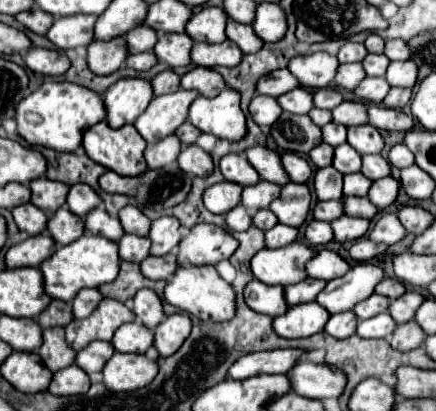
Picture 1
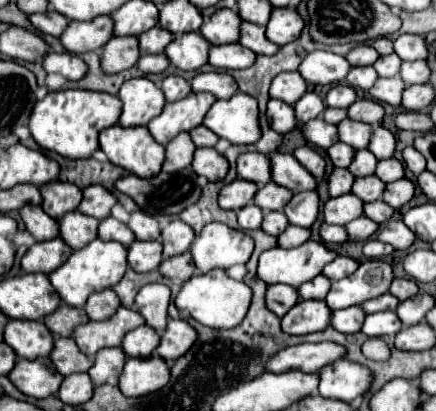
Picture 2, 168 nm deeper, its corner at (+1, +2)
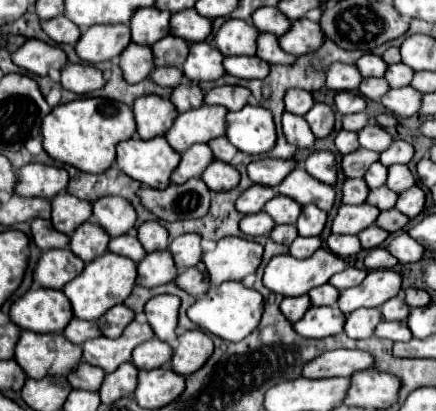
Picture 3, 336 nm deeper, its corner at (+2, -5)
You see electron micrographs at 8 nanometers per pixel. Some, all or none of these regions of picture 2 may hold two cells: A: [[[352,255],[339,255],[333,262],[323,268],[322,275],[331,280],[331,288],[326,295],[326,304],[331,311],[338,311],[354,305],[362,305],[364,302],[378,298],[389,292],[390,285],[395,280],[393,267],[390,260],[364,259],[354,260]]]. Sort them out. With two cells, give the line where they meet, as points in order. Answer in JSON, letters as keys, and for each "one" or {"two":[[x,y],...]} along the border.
{"A":{"two":[[360,261],[352,273],[331,281]]}}

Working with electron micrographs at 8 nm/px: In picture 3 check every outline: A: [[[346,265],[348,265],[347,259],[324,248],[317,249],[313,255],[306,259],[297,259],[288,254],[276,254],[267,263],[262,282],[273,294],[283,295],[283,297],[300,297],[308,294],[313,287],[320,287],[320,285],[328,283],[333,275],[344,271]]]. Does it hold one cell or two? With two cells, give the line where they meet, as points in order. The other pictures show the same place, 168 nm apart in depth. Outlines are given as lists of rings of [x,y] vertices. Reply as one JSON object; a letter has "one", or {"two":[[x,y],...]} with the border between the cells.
{"A":"one"}

